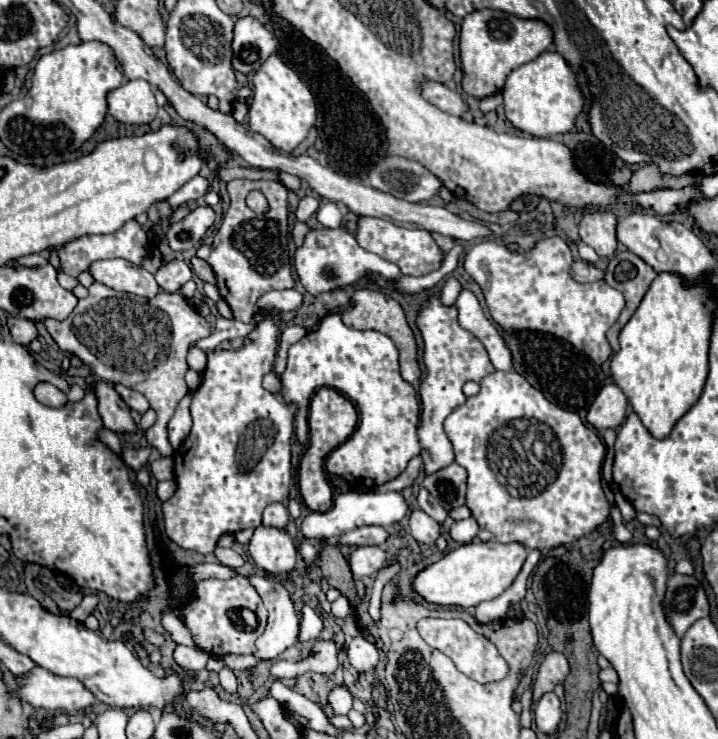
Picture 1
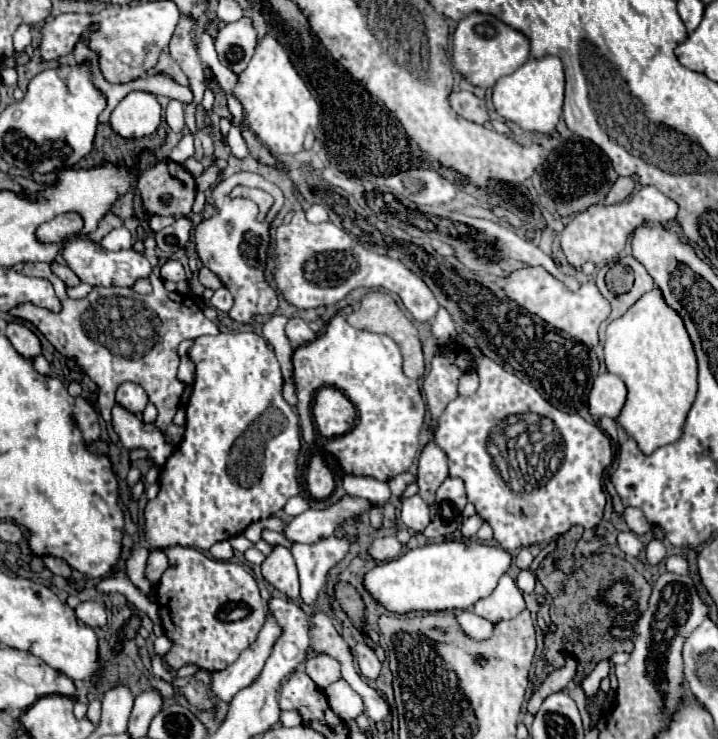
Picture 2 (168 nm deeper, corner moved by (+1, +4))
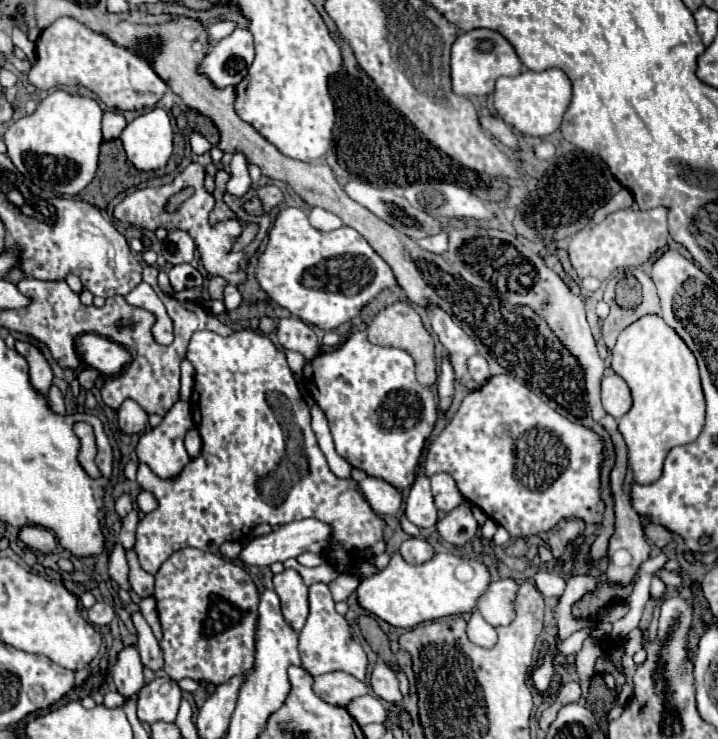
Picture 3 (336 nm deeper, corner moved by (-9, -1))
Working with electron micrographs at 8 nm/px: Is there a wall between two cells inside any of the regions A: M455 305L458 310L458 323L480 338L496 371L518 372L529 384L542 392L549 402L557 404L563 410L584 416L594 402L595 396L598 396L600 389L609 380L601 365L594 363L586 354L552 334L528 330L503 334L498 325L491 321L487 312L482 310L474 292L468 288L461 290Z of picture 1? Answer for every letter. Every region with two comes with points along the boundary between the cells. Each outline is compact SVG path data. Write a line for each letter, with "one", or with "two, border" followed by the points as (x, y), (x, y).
A: two, border (504, 334), (502, 339), (510, 351), (514, 370)

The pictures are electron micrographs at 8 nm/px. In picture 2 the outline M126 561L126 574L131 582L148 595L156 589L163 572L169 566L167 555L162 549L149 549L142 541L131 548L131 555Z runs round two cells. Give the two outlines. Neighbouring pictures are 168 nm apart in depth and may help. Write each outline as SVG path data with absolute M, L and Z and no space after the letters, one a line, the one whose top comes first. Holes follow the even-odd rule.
M140 541L131 548L131 555L127 558L127 562L125 562L125 566L127 567L126 574L129 576L131 582L148 595L152 591L151 585L149 585L147 578L145 578L144 571L149 553L149 547Z
M150 549L144 574L149 585L151 585L151 591L156 589L163 572L168 566L167 555L162 552L162 549Z

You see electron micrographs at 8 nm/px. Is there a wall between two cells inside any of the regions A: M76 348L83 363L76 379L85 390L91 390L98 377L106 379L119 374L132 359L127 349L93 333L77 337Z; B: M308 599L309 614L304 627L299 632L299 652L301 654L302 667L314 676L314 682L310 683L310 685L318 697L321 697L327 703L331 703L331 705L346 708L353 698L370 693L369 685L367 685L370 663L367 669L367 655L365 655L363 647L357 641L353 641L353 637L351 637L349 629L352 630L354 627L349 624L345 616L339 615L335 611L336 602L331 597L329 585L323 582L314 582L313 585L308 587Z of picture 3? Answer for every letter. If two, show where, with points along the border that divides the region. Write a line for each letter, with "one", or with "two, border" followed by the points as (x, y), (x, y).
A: one
B: two, border (314, 676), (331, 670), (342, 670), (366, 683)

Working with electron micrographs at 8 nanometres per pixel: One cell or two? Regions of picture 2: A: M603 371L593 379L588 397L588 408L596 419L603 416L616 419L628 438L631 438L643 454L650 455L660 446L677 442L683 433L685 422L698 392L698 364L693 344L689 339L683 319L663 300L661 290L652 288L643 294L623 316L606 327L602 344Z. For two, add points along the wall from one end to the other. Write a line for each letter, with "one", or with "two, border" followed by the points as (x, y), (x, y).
A: two, border (604, 370), (614, 373), (626, 387), (625, 400), (616, 419)

